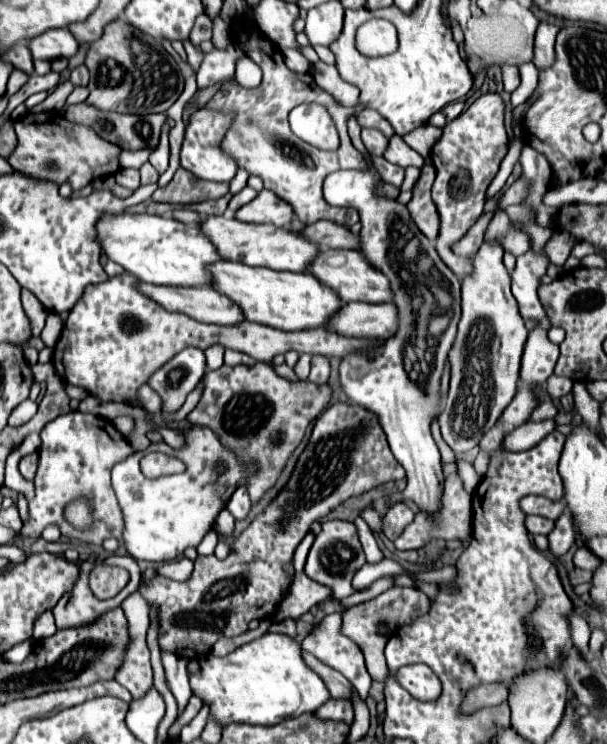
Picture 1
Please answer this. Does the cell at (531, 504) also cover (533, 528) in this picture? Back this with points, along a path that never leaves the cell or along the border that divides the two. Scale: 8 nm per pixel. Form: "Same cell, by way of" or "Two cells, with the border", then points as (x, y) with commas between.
Two cells, with the border (527, 515), (543, 516), (544, 518), (549, 518), (550, 520), (555, 521)

